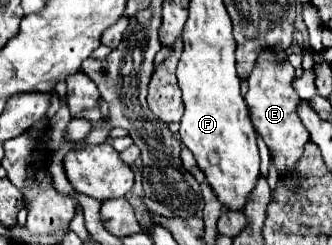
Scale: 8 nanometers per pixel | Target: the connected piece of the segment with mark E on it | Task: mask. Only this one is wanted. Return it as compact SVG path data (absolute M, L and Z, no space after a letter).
M265 47L259 53L259 59L249 75L249 91L245 95L247 107L251 111L251 119L255 129L261 133L265 139L273 161L277 165L277 171L283 173L295 173L297 161L303 153L303 145L309 141L309 133L303 127L301 119L297 117L297 103L299 95L291 87L291 79L295 77L295 69L291 67L289 61L279 61L277 53L269 47Z

